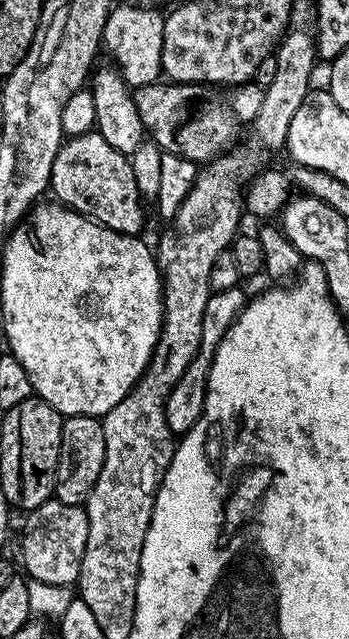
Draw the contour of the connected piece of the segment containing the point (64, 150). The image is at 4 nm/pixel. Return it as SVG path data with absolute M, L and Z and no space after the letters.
M92 130L81 136L68 137L55 154L49 186L56 203L75 210L119 234L136 236L145 224L143 198L135 186L130 157L119 154L99 133Z

